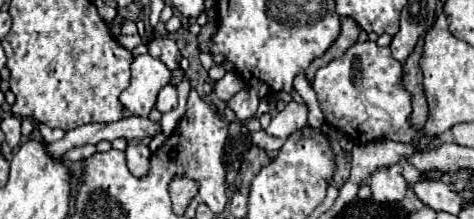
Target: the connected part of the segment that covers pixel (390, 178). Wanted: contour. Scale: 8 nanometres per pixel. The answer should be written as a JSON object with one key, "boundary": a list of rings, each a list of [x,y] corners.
{"boundary":[[[393,164],[389,168],[379,168],[373,172],[369,186],[377,202],[401,202],[407,194],[409,184],[403,176],[403,166]]]}

